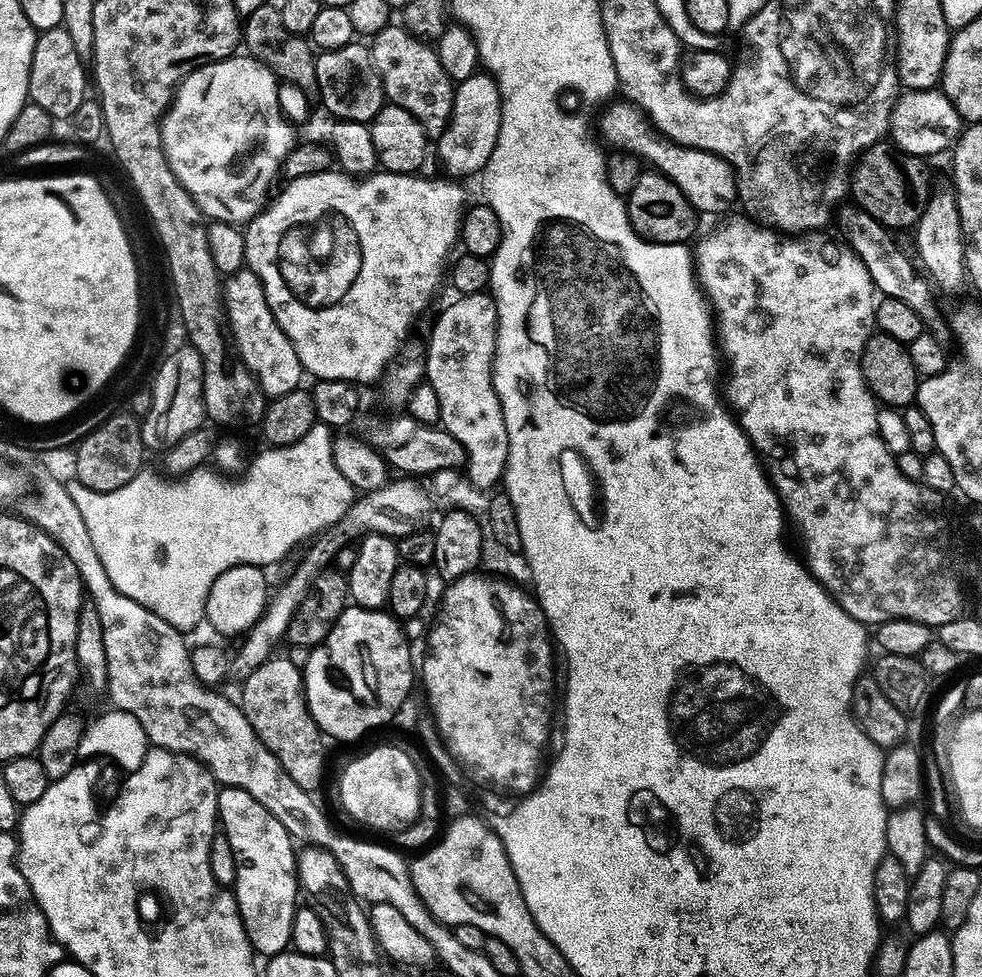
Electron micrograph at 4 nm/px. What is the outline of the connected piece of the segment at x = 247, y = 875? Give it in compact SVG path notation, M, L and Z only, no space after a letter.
M221 787L216 794L216 815L222 834L230 842L232 851L232 862L236 874L234 885L234 895L236 898L236 910L240 913L246 938L252 943L253 953L262 954L267 958L277 956L280 952L289 951L292 943L292 927L294 926L294 914L298 907L296 892L298 893L298 877L296 875L297 849L294 847L292 835L262 806L262 802L257 802L251 794L246 794L246 790L237 788Z

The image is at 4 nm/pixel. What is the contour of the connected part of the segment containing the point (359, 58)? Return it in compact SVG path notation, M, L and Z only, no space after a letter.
M353 42L316 56L316 92L332 118L368 124L384 107L386 97L371 51L360 44Z

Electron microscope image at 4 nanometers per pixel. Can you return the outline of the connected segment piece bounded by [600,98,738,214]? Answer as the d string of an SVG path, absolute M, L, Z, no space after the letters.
M613 99L605 103L603 108L604 113L600 116L600 136L609 144L609 149L629 152L631 156L637 156L645 165L670 178L670 182L674 182L674 186L678 186L678 190L686 194L690 206L695 208L697 213L724 212L731 204L737 203L736 173L721 156L715 156L706 150L675 144L654 127L648 115L637 104L631 104L626 99Z

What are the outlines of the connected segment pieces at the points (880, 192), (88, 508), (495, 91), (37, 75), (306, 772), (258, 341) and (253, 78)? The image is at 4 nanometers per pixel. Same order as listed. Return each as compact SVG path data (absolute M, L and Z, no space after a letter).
M891 142L873 144L871 156L872 160L865 159L854 172L850 196L856 199L853 200L855 207L872 215L889 230L911 229L922 218L922 210L926 210L934 191L929 161L922 156L904 155Z
M317 422L310 426L310 430L306 431L305 436L300 441L280 447L268 446L264 448L265 452L258 453L253 460L251 457L250 463L239 478L228 479L215 471L207 472L207 467L204 466L197 468L194 472L189 472L183 478L171 480L166 478L159 480L154 473L148 472L149 470L141 470L135 478L126 482L126 486L118 486L118 490L110 490L109 492L95 492L86 486L82 486L82 482L72 478L67 481L68 493L70 498L74 498L74 506L78 506L78 511L82 514L82 518L90 530L90 539L94 541L94 551L98 553L102 566L106 566L106 574L110 574L112 585L122 594L126 594L126 598L134 598L134 602L146 606L146 610L150 610L154 614L158 614L158 618L170 622L170 626L189 630L188 628L196 628L199 624L205 623L204 611L206 610L207 595L210 594L214 580L223 571L230 570L231 567L239 564L259 566L276 564L287 552L294 551L303 540L303 544L311 541L325 528L334 526L350 510L354 501L354 490L350 486L350 482L346 482L342 470L338 470L338 466L334 466L333 439L333 429L329 428L327 424Z
M477 71L459 81L453 89L452 112L446 130L437 137L434 150L446 168L447 175L465 178L483 171L494 146L497 145L498 132L501 129L501 90L495 77L485 71Z
M61 26L37 35L28 79L31 103L46 110L53 119L67 121L72 118L84 99L87 99L86 78L88 79L88 70L85 61L75 49L68 31Z
M276 654L272 659L262 662L262 666L258 666L258 670L243 677L242 684L244 684L244 689L241 690L240 696L238 695L238 703L243 708L250 726L254 726L258 738L266 746L266 750L270 750L270 754L274 754L274 758L278 758L278 762L282 764L282 770L286 770L286 774L290 774L290 778L294 778L294 782L298 782L298 786L302 786L304 792L315 793L316 787L324 780L326 737L314 722L308 709L308 703L304 701L302 669L294 666L293 662L288 660L287 655Z
M245 266L233 276L227 277L223 285L228 325L238 355L256 377L265 397L275 398L299 389L302 384L300 376L305 375L304 368L298 362L298 354L294 354L294 346L290 338L286 338L282 326L278 326L270 310L264 293L264 284L258 278L258 274L254 274Z
M247 54L201 64L176 89L176 97L160 125L164 153L178 182L182 182L209 221L244 226L265 207L268 187L275 176L281 175L284 159L294 146L293 125L278 106L279 89L277 76L261 60Z

